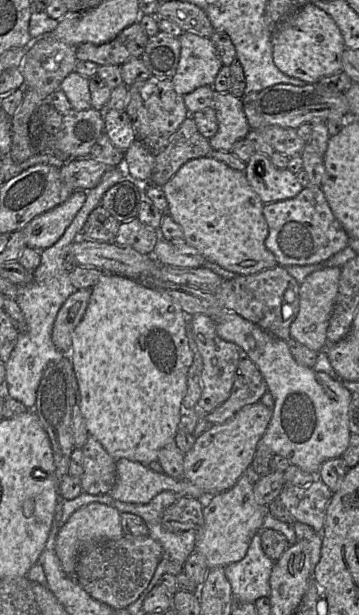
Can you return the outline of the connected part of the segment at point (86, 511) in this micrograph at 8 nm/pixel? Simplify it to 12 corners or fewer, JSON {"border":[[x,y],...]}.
{"border":[[99,502],[75,511],[55,551],[75,577],[81,550],[124,535],[121,512]]}

